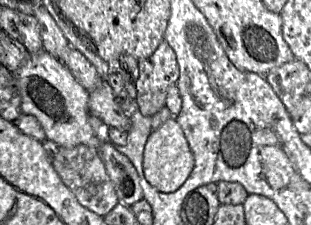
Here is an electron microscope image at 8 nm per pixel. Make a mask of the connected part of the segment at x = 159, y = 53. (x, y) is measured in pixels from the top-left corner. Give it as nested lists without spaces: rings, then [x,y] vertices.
[[[163,41],[149,58],[138,60],[138,66],[134,106],[142,115],[152,117],[165,106],[167,91],[179,78],[176,54]]]

